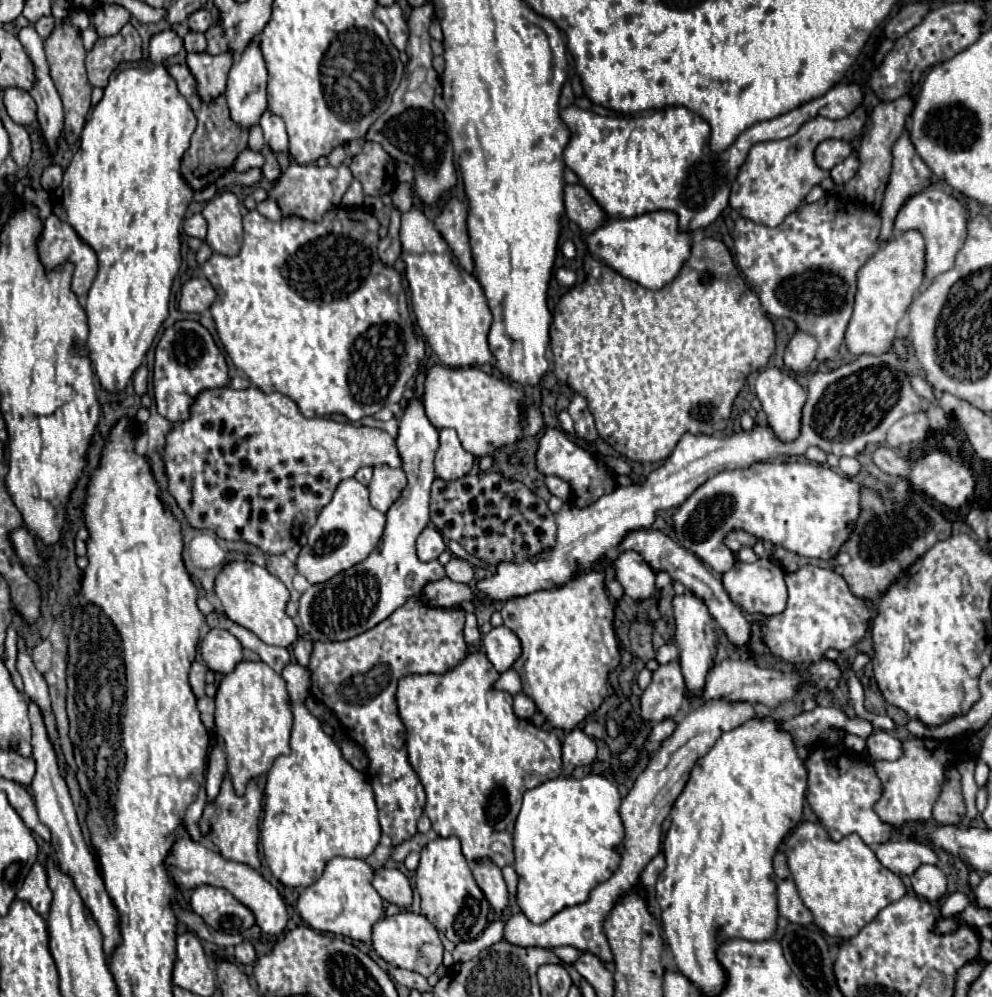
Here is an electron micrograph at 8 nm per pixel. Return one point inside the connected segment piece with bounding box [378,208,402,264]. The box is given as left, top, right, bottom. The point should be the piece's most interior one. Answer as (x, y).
(389, 249)

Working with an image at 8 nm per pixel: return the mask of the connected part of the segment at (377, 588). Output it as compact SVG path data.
M414 398L404 408L400 418L400 430L396 446L402 456L402 470L408 476L408 486L402 496L386 512L384 534L374 552L360 564L336 574L334 578L310 586L300 596L298 616L304 632L312 640L334 642L350 640L382 620L386 620L396 608L400 608L410 596L420 596L428 582L446 578L444 566L438 560L420 562L416 556L416 538L430 522L430 486L434 482L434 454L438 450L438 430L430 424L420 398Z

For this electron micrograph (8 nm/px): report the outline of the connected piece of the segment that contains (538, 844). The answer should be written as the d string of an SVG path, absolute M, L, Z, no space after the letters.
M588 774L580 780L558 776L524 794L514 828L514 870L520 878L516 894L518 906L528 920L540 924L568 906L586 902L590 892L616 872L624 850L624 826L618 812L620 802L618 788L602 774Z

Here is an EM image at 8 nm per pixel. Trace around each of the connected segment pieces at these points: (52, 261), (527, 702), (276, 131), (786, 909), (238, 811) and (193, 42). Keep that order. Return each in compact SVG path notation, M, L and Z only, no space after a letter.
M48 216L44 220L44 230L40 234L40 240L38 240L38 254L40 254L40 260L46 268L54 268L58 264L64 264L64 262L72 262L76 268L74 268L74 276L72 276L72 292L76 296L86 296L90 286L92 286L92 280L96 278L96 272L98 272L98 260L96 260L96 252L78 236L78 232L62 222L58 216Z
M522 692L520 694L516 694L514 696L514 702L512 702L512 710L516 712L516 716L518 718L524 718L524 720L528 720L534 712L536 712L536 704L528 698L528 696L524 696Z
M266 110L260 118L260 126L264 130L264 140L266 144L270 146L270 150L276 154L276 152L282 152L288 148L288 136L286 136L286 130L284 130L284 122L280 120L280 116L272 114L270 110Z
M792 878L778 880L778 910L780 916L788 918L794 924L808 926L812 922L812 912L804 906Z
M224 776L220 794L212 800L206 802L204 814L200 818L200 832L206 840L210 840L224 858L248 864L252 868L260 868L260 858L258 858L259 823L262 814L262 792L256 784L256 780L250 780L246 784L244 796L236 796L232 788L230 776Z
M188 32L184 38L186 52L204 52L206 50L206 38L200 32Z

